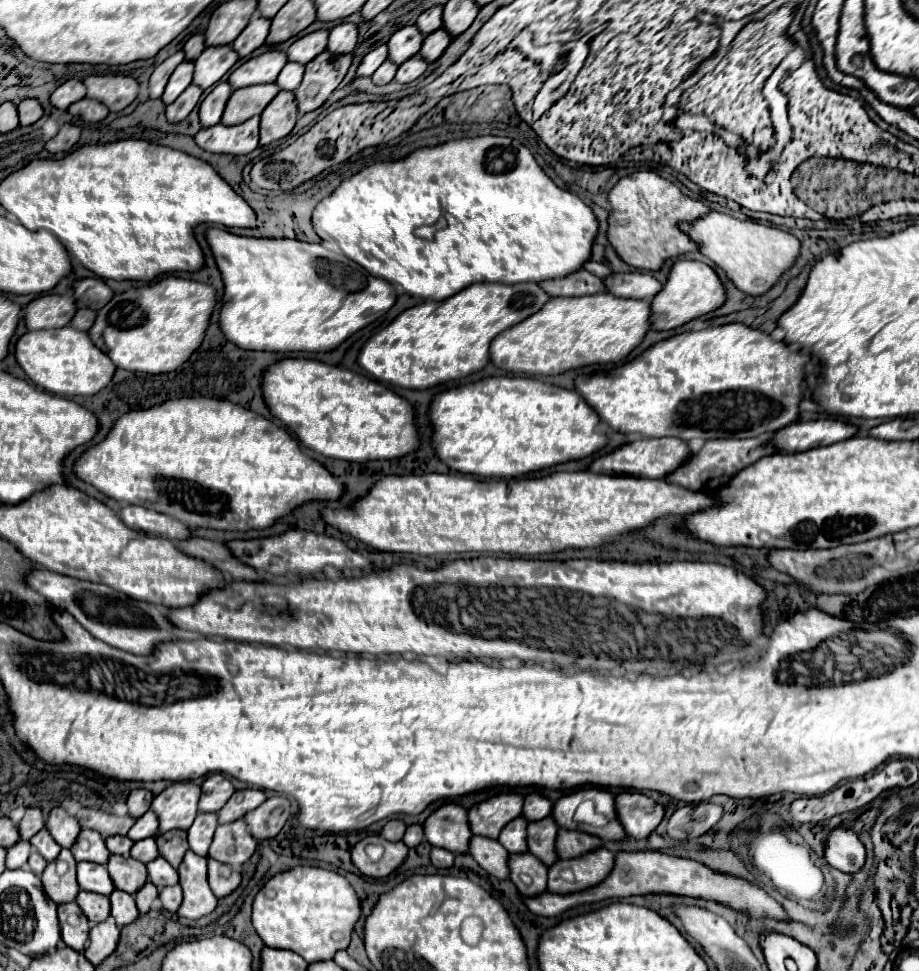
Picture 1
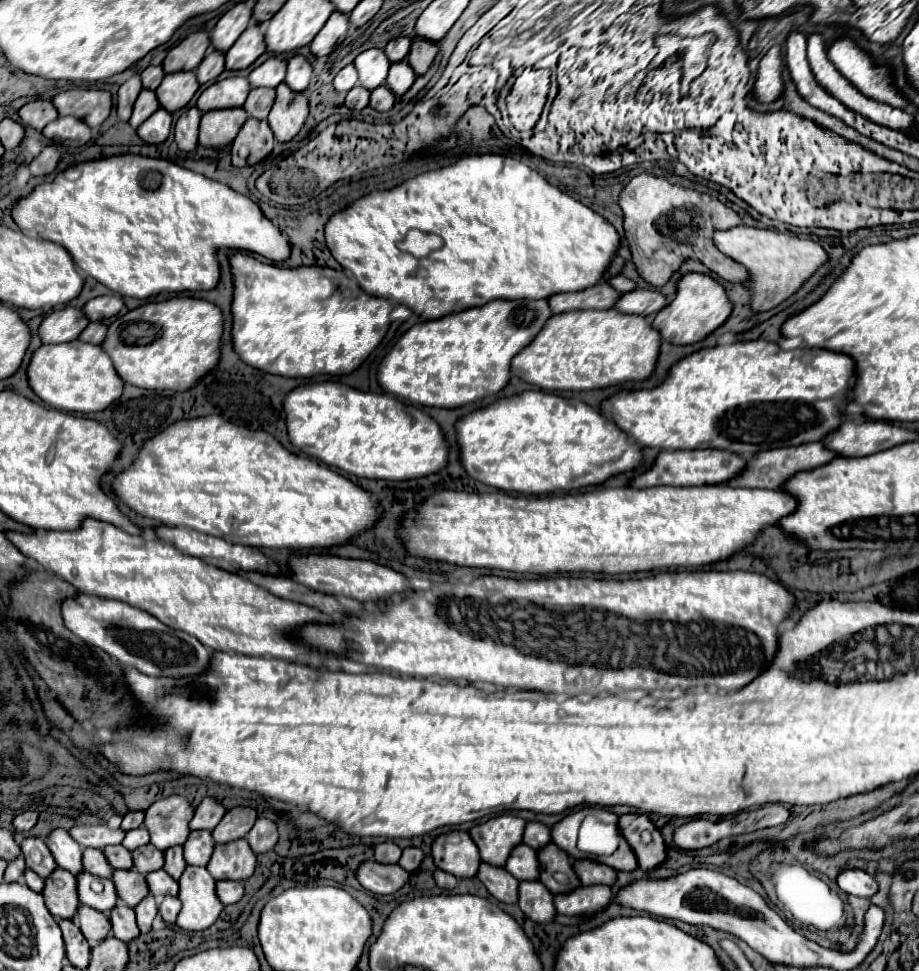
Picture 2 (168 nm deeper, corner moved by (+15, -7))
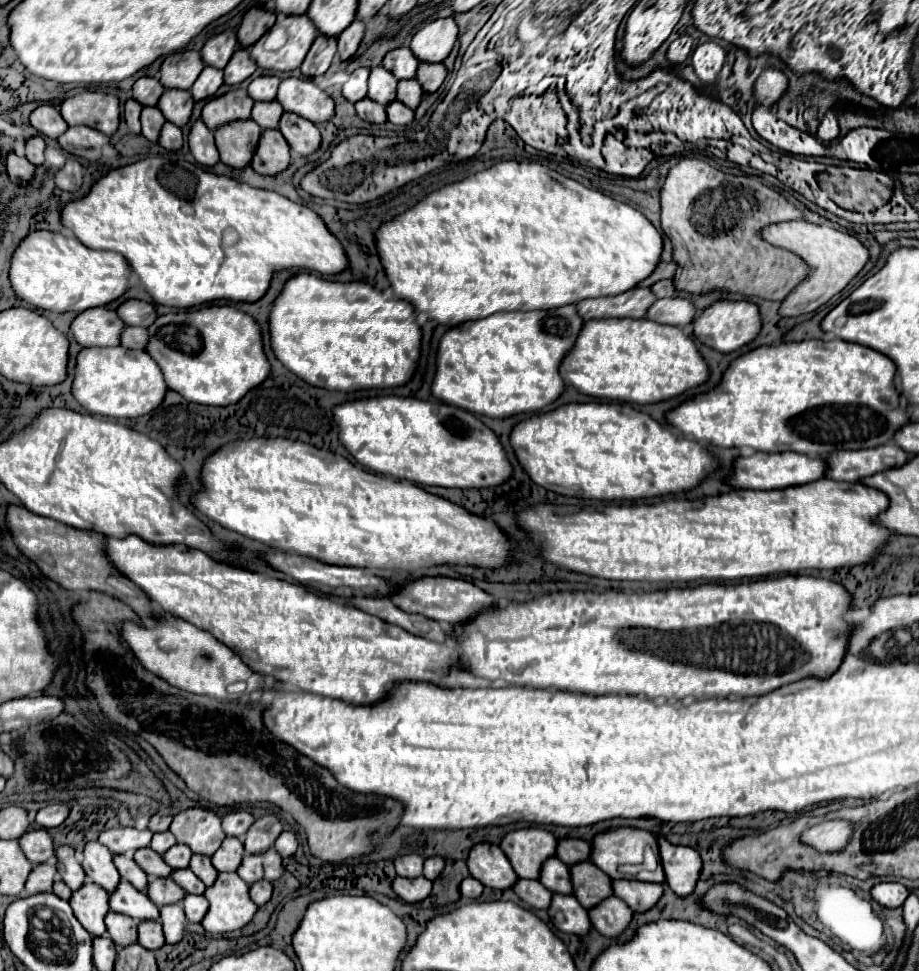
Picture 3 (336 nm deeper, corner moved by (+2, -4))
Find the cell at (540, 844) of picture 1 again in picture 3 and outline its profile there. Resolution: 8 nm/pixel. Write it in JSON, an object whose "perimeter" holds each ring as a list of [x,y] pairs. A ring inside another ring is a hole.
{"perimeter":[[[582,862],[572,866],[572,882],[574,882],[574,896],[586,910],[590,906],[598,906],[602,898],[608,898],[612,892],[612,878],[608,874],[602,874],[598,866],[592,862]]]}

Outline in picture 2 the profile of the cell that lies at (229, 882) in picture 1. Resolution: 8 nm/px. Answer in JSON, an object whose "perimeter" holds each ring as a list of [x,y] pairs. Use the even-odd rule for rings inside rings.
{"perimeter":[[[217,881],[217,899],[223,905],[237,903],[243,895],[243,883],[241,881]]]}

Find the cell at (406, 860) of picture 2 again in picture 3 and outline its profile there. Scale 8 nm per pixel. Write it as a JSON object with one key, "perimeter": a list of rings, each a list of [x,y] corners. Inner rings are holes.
{"perimeter":[[[432,856],[432,858],[426,858],[424,862],[424,876],[428,880],[436,880],[444,870],[444,860],[440,856]]]}

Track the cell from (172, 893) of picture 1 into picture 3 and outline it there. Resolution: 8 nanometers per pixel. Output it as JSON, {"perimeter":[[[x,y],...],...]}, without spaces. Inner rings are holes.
{"perimeter":[[[188,894],[184,898],[184,910],[186,910],[188,922],[202,922],[202,918],[206,916],[208,906],[210,904],[206,902],[206,896],[192,896],[192,894]]]}

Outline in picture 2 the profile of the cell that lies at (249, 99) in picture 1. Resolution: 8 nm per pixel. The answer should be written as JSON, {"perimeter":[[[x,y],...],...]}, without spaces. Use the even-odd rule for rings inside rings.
{"perimeter":[[[243,107],[237,109],[215,109],[201,117],[199,125],[199,145],[221,147],[229,145],[239,133],[241,125],[247,121],[247,113]]]}

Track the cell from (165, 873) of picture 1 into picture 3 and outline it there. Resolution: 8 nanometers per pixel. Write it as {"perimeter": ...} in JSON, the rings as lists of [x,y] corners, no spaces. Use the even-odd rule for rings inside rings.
{"perimeter":[[[188,868],[186,870],[174,870],[170,878],[176,884],[180,884],[188,894],[204,894],[204,890],[206,890],[204,882],[192,870],[188,870]]]}

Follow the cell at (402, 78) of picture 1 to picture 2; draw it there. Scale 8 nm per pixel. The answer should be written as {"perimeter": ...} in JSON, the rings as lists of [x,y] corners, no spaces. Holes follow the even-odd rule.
{"perimeter":[[[387,87],[371,91],[371,107],[375,107],[377,111],[389,111],[393,103],[395,103],[395,97],[393,93],[389,93]]]}

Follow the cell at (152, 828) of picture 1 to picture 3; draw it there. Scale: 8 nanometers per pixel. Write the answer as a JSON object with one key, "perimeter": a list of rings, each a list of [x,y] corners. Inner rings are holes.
{"perimeter":[[[160,832],[160,834],[154,834],[150,848],[154,848],[158,854],[164,854],[174,844],[176,844],[176,838],[170,832]]]}

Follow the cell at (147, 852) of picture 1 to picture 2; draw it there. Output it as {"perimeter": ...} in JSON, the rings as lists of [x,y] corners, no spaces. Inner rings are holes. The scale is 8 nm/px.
{"perimeter":[[[151,843],[133,851],[133,869],[147,875],[163,867],[163,851],[153,847]]]}

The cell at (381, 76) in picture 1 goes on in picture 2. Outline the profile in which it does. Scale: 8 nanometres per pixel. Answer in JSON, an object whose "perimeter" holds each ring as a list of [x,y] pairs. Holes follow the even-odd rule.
{"perimeter":[[[361,85],[353,87],[349,93],[347,93],[347,99],[345,99],[345,105],[355,109],[355,111],[361,111],[363,107],[369,105],[369,95],[371,91],[369,89],[361,89]]]}

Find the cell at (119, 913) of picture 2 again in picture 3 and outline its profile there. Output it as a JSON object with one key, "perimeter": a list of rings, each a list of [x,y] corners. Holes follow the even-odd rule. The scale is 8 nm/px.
{"perimeter":[[[140,922],[138,924],[138,944],[144,946],[146,950],[162,948],[166,942],[164,942],[160,922]]]}

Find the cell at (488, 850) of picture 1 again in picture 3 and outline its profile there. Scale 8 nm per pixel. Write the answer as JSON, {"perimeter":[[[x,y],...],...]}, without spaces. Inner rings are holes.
{"perimeter":[[[518,880],[514,886],[514,892],[532,908],[536,910],[548,910],[552,902],[552,892],[542,886],[538,880]]]}

